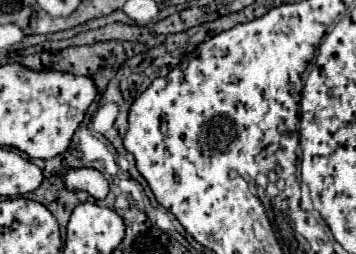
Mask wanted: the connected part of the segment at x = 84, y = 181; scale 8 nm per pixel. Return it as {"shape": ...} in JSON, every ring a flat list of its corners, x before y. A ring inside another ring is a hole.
{"shape":[[80,167,80,169,68,169,62,177,64,187,68,191,88,191,96,199,104,199,108,195,108,181,102,177,100,171,92,167]]}

